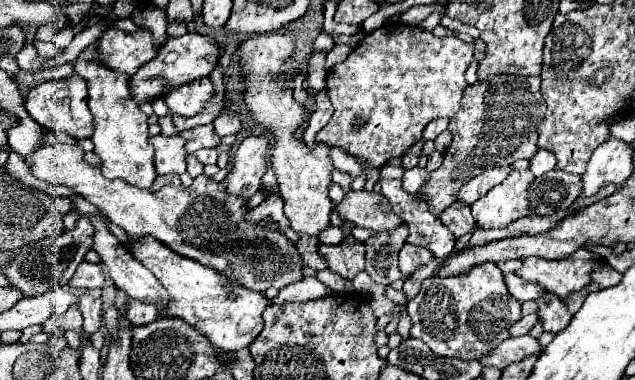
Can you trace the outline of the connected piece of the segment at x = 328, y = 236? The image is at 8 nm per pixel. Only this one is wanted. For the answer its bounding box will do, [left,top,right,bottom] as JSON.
[319,226,344,245]

